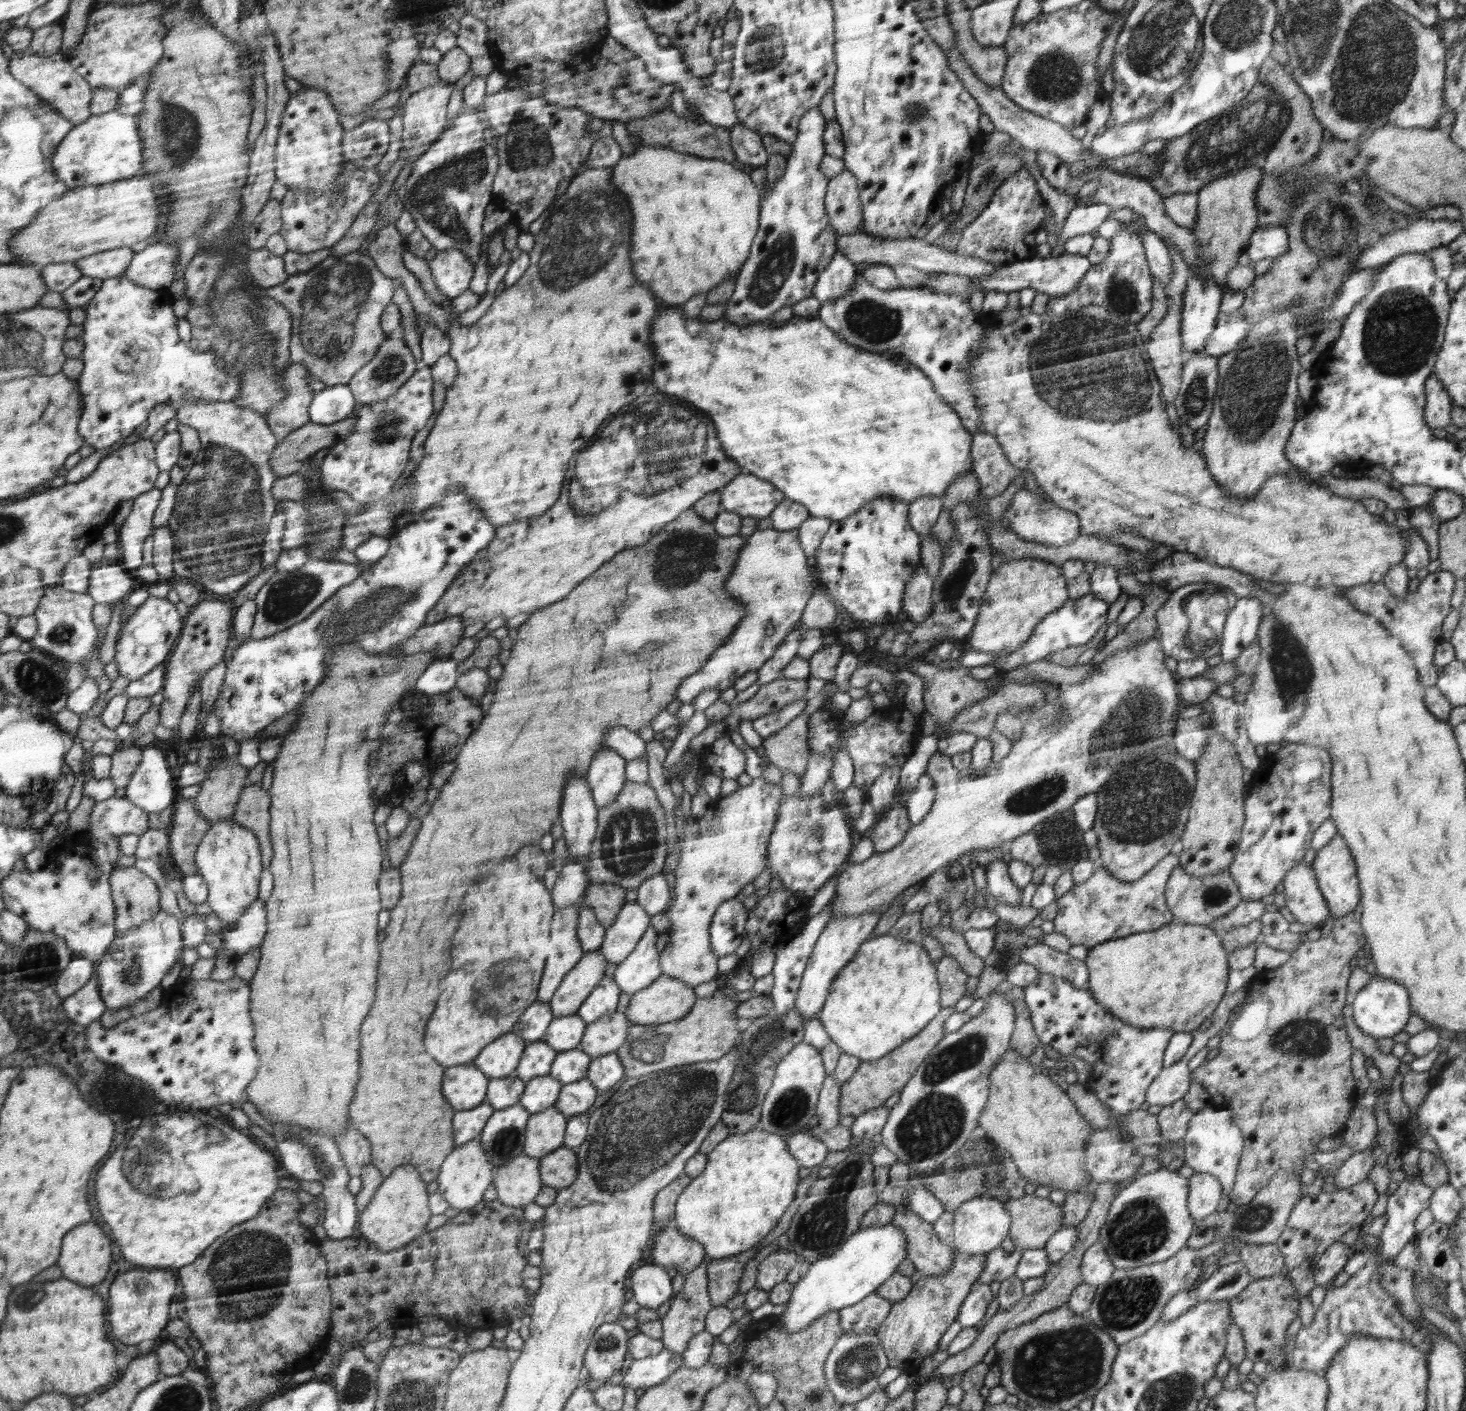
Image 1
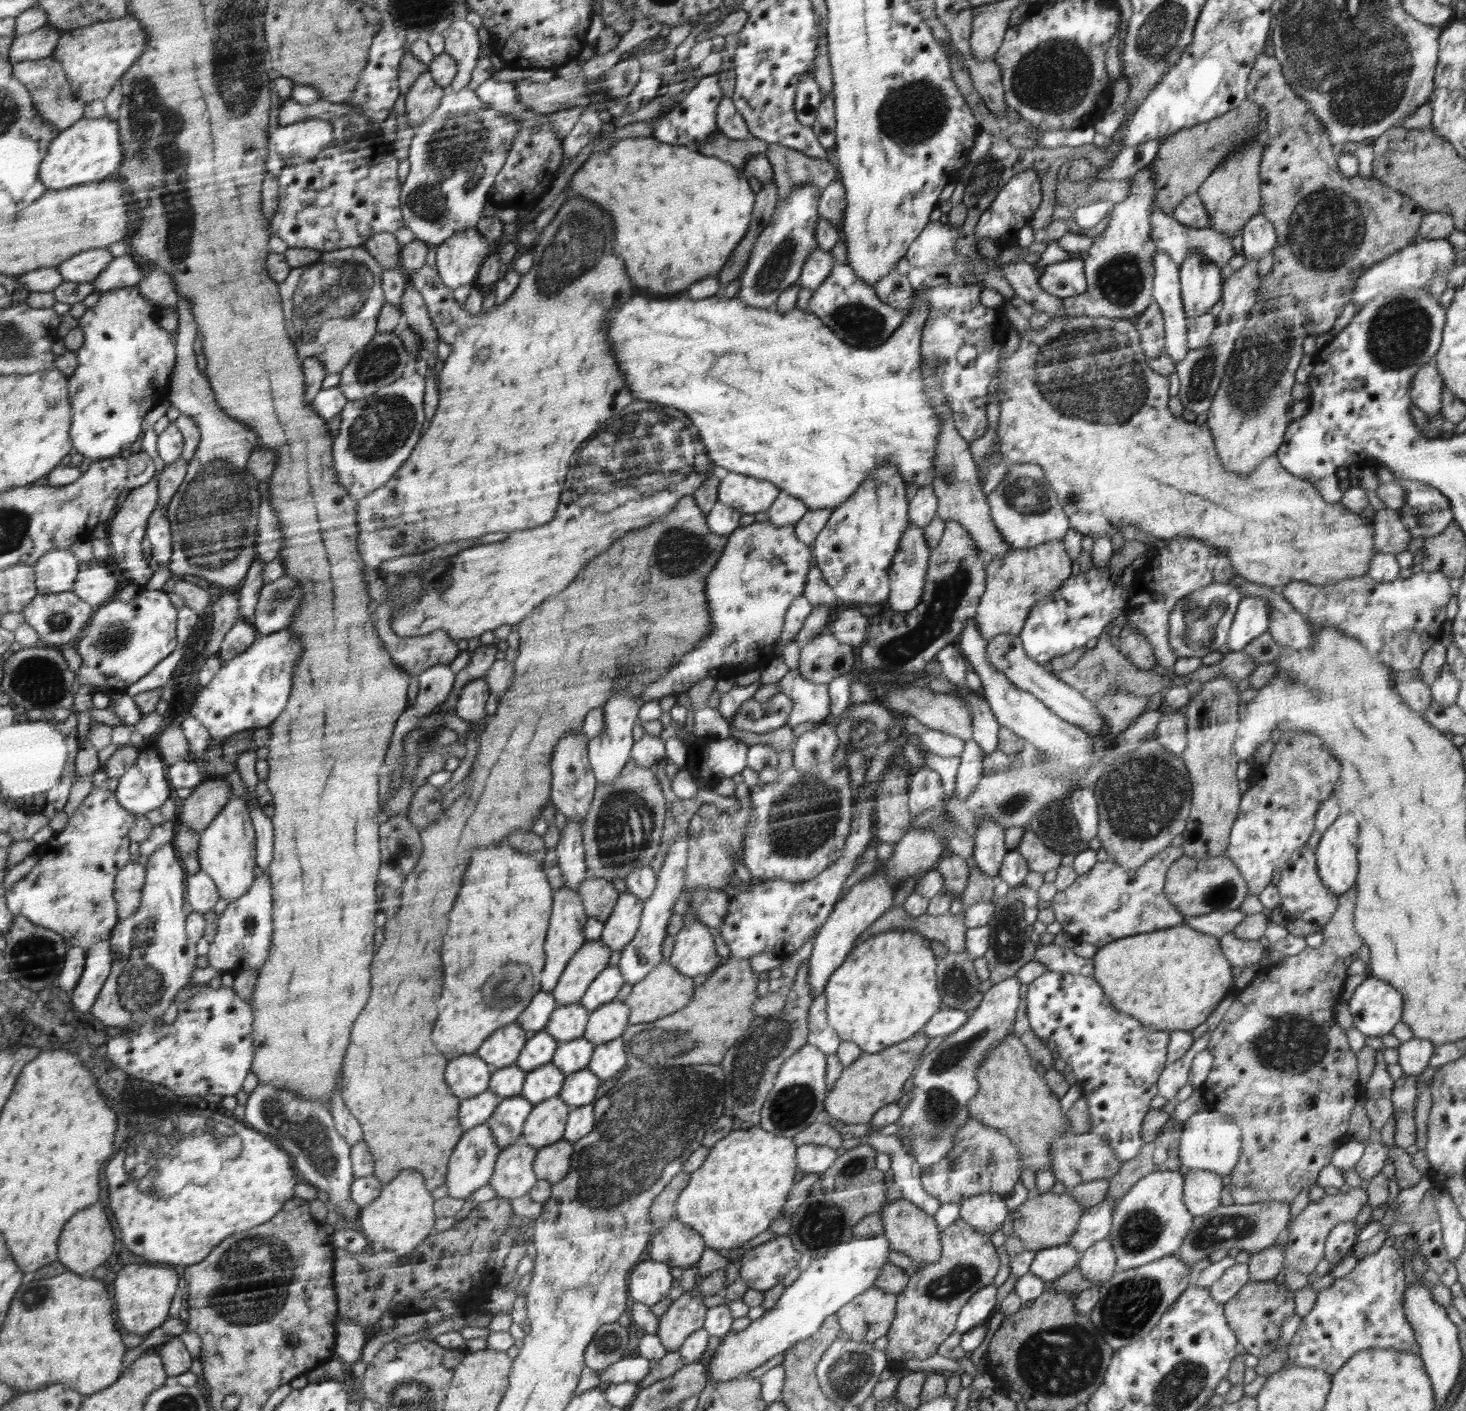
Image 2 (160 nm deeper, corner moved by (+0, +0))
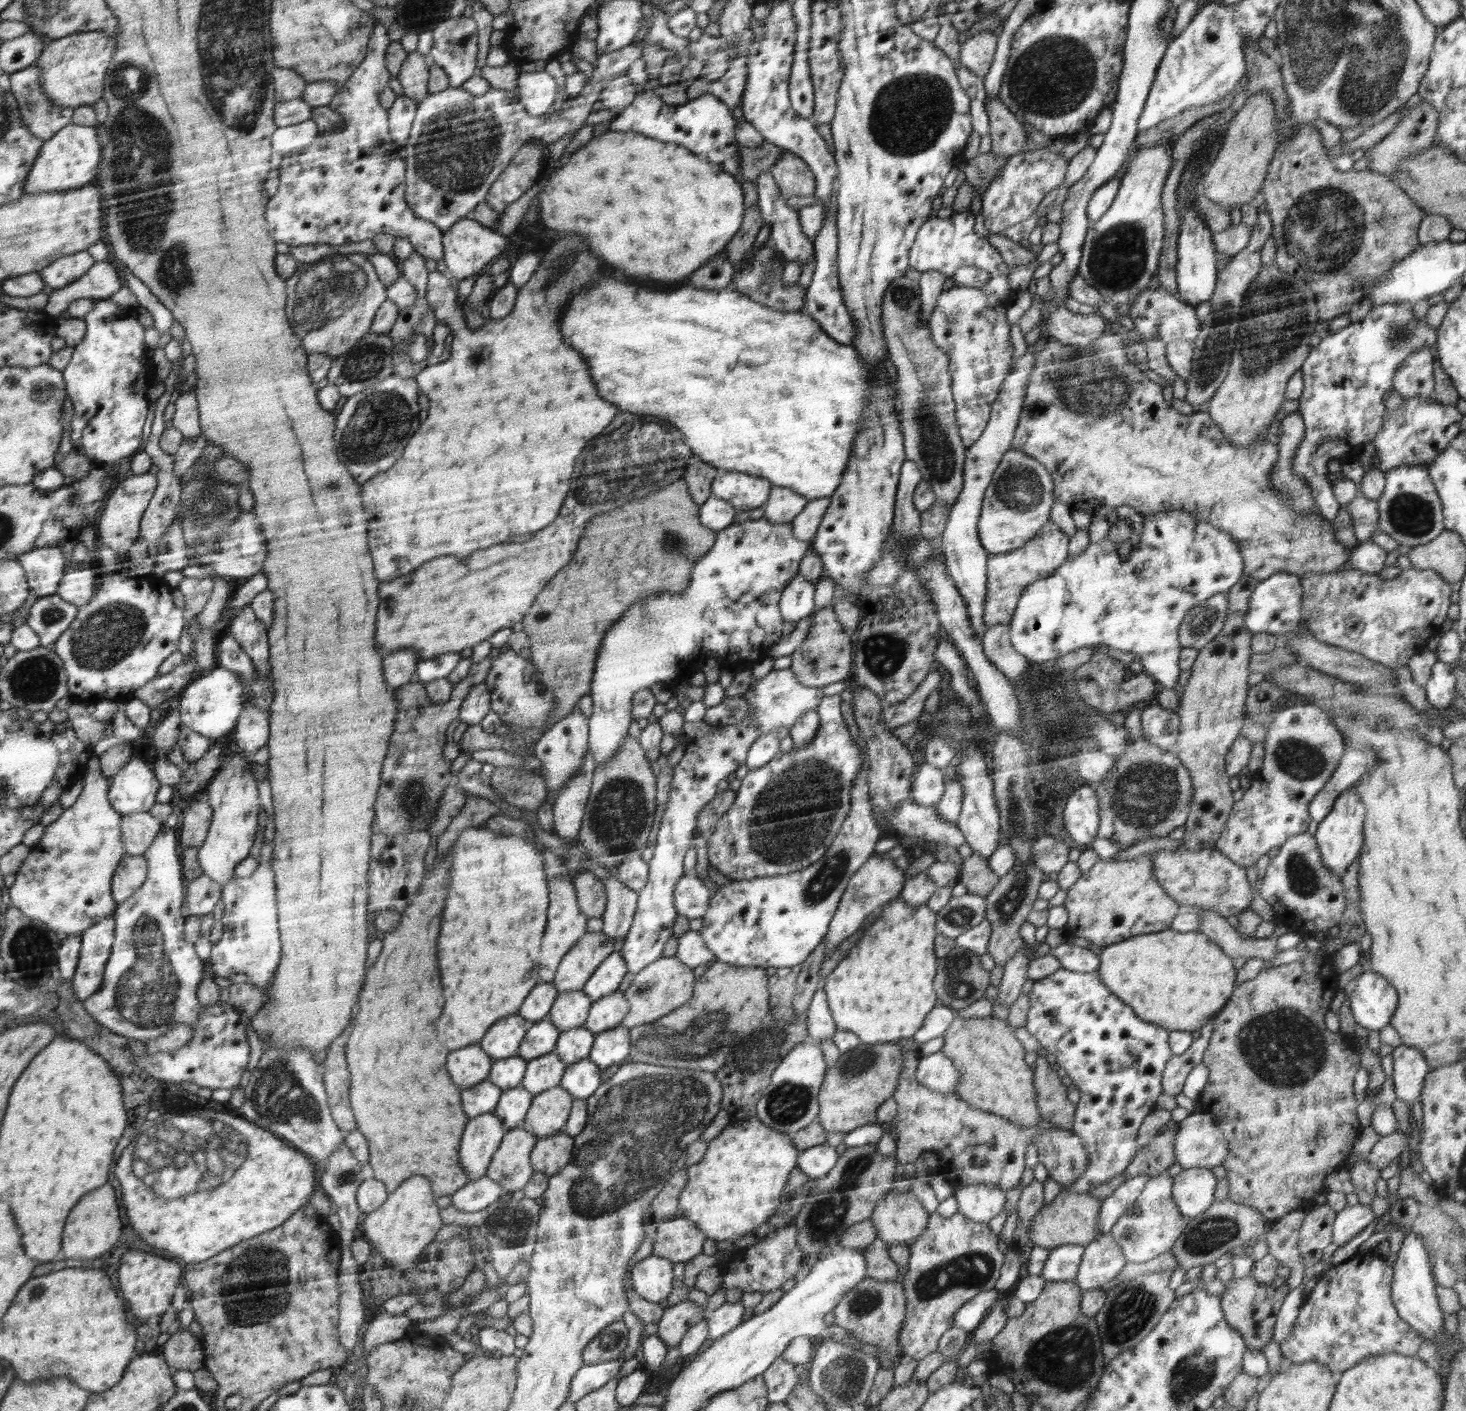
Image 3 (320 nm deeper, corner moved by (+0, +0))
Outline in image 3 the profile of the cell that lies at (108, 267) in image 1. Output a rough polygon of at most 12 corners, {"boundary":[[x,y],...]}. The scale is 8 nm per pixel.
{"boundary":[[88,250],[60,258],[41,272],[47,286],[61,289],[96,264]]}

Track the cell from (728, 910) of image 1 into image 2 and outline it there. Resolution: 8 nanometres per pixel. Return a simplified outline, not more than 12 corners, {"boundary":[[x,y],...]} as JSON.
{"boundary":[[698,889],[691,910],[707,927],[724,926],[730,898],[724,890]]}

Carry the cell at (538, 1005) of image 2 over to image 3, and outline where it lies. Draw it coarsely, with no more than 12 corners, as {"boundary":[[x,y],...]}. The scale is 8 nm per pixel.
{"boundary":[[538,982],[517,1013],[533,1023],[550,1012],[553,983]]}

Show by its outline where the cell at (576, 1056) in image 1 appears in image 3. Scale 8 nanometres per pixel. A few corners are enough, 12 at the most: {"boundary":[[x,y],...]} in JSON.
{"boundary":[[561,1031],[555,1051],[567,1065],[588,1058],[596,1034]]}

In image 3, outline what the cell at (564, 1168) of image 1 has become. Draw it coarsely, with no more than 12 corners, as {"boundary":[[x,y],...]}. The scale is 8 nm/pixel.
{"boundary":[[564,1131],[537,1139],[533,1169],[548,1177],[568,1166],[575,1146]]}

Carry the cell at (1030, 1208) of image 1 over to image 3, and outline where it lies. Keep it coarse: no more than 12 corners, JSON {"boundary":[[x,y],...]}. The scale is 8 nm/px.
{"boundary":[[1060,1192],[1034,1215],[1034,1246],[1098,1238],[1100,1200]]}

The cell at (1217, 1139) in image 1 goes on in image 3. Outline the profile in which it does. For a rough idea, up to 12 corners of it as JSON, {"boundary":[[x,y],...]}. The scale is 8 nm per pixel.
{"boundary":[[1210,1113],[1178,1124],[1174,1152],[1183,1169],[1226,1160],[1227,1140]]}

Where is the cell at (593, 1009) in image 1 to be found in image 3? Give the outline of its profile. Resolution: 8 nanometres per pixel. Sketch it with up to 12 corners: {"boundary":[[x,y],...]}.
{"boundary":[[614,952],[586,981],[591,1001],[618,990],[629,969]]}

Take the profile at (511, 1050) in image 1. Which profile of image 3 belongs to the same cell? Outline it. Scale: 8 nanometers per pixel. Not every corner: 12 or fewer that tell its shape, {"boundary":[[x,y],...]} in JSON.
{"boundary":[[523,1016],[494,1024],[480,1045],[496,1060],[516,1056],[532,1025]]}

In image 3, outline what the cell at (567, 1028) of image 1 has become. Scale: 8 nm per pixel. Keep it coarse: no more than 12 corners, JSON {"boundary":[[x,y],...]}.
{"boundary":[[557,993],[546,1018],[561,1031],[582,1027],[593,1001]]}

